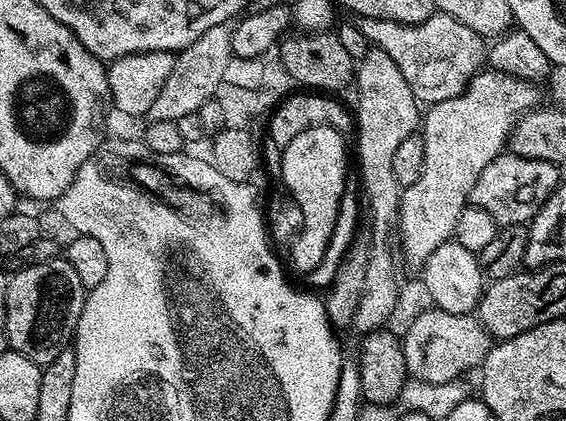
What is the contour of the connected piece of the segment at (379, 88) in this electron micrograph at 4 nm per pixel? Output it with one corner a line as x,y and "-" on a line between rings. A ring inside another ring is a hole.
371,46
362,60
358,61
353,77
355,108
353,124
359,128
359,176
363,179
361,192
365,197
365,208
371,211
370,231
374,247
368,254
365,288
361,294
359,308
351,320
350,327
359,334
378,332
395,312
399,304
399,276
391,265
391,232
396,231
399,222
401,189
393,175
393,154
405,138
416,135
421,124
421,104
415,99
405,74
401,74
397,62
385,54
385,50
-
420,108
420,112
419,112
-
367,195
367,196
366,196

